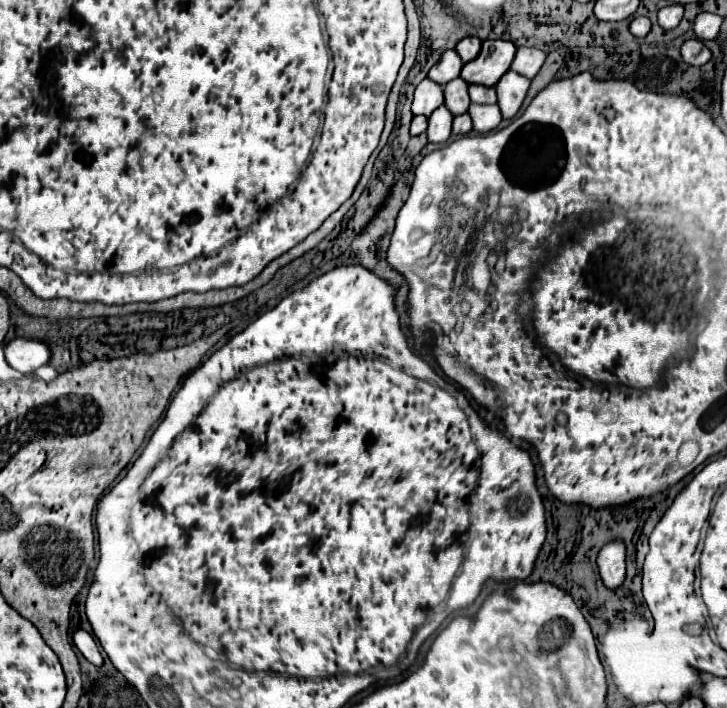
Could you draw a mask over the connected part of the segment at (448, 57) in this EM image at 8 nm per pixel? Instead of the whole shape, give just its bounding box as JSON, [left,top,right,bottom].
[428,51,464,87]

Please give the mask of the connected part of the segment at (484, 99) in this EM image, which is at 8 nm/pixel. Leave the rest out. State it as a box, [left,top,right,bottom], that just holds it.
[468,85,496,105]

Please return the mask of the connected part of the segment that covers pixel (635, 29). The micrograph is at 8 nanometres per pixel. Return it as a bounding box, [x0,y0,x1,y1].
[630,17,652,37]

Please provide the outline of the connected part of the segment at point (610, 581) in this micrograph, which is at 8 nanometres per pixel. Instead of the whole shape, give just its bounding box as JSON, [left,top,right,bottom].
[596,539,626,589]

